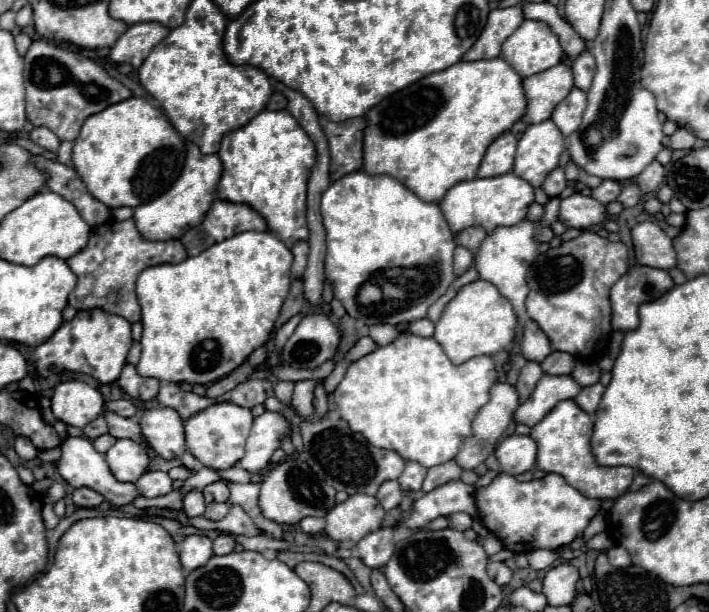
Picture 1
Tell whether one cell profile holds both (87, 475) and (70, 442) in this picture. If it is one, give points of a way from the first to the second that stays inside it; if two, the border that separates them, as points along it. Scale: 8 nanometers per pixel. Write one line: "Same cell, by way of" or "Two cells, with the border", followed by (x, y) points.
Same cell, by way of (78, 468)

